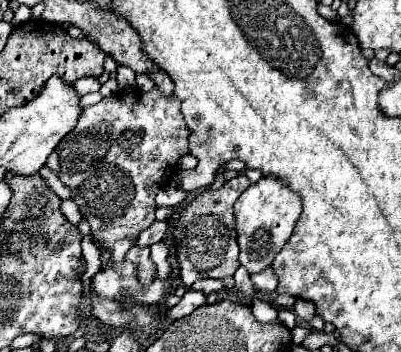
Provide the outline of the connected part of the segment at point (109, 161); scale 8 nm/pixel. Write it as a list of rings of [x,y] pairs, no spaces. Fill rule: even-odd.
[[[156,88],[150,92],[120,90],[108,98],[102,98],[98,104],[84,108],[74,130],[66,134],[66,138],[62,138],[62,142],[54,148],[54,154],[50,154],[46,166],[56,172],[64,186],[72,192],[74,202],[90,224],[96,248],[110,254],[108,262],[102,262],[102,270],[124,262],[124,256],[130,246],[136,244],[138,234],[156,220],[154,196],[176,174],[178,158],[188,154],[188,134],[190,130],[180,112],[178,96],[166,98]]]

